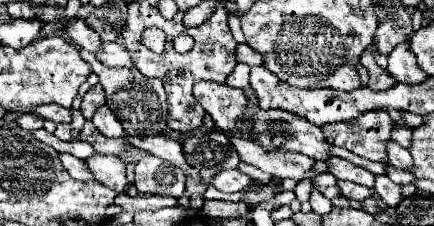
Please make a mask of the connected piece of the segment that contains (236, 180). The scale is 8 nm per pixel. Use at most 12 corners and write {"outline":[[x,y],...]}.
{"outline":[[220,170],[210,184],[220,192],[240,192],[250,176],[240,170]]}

